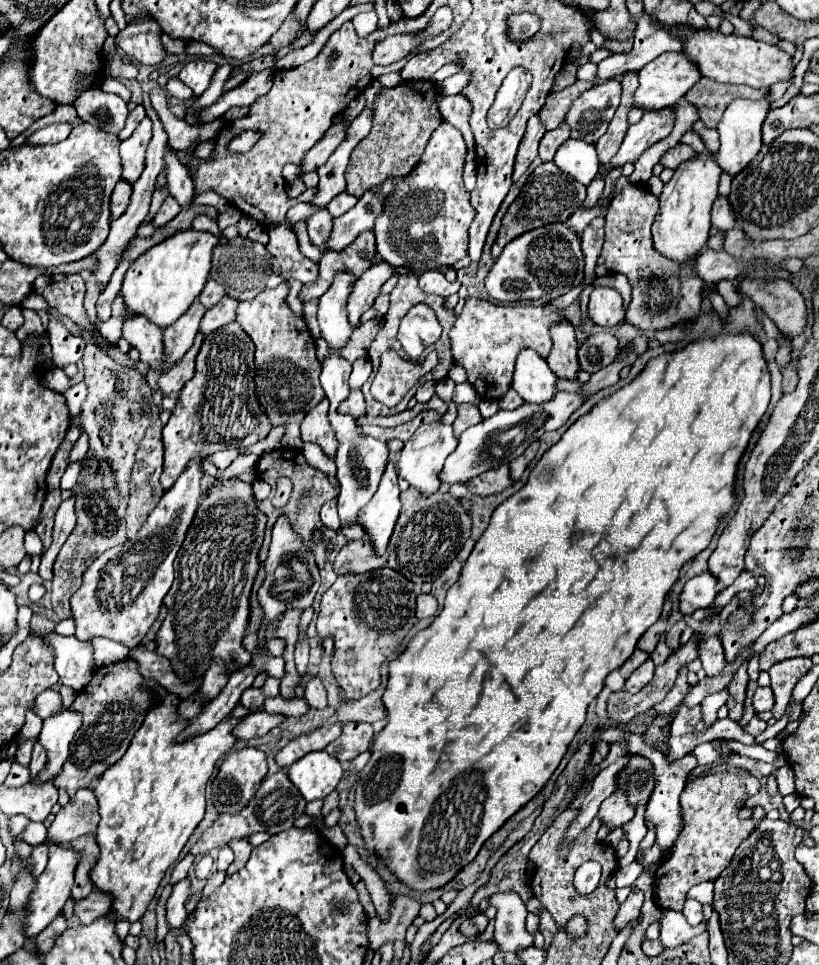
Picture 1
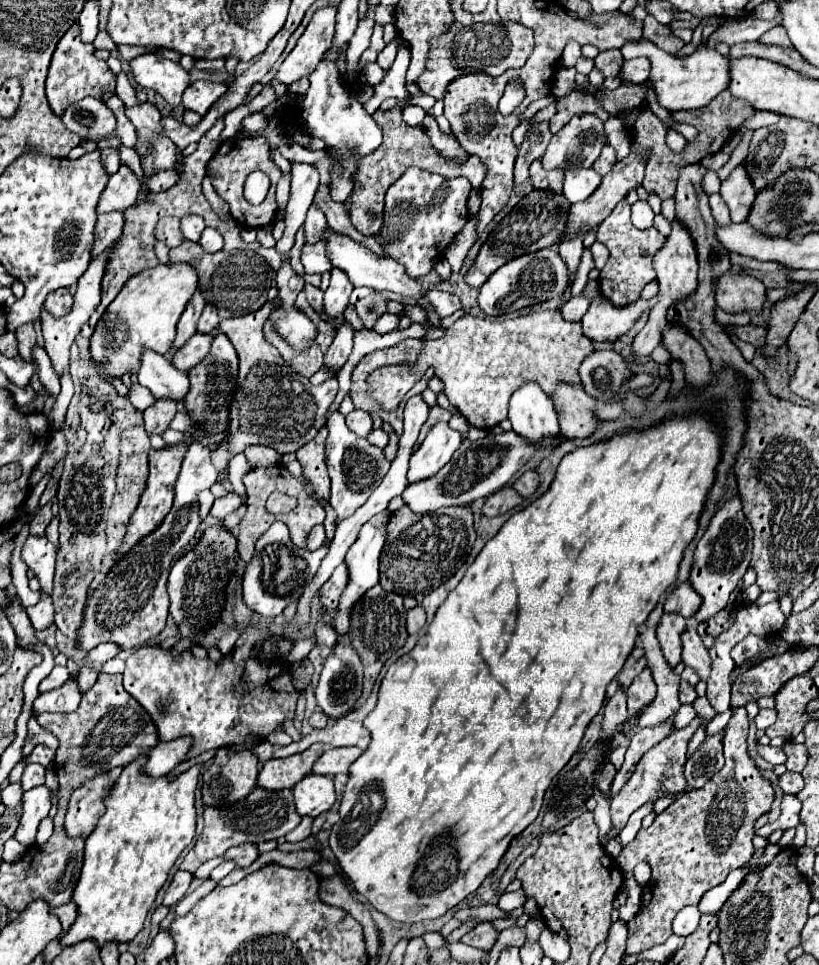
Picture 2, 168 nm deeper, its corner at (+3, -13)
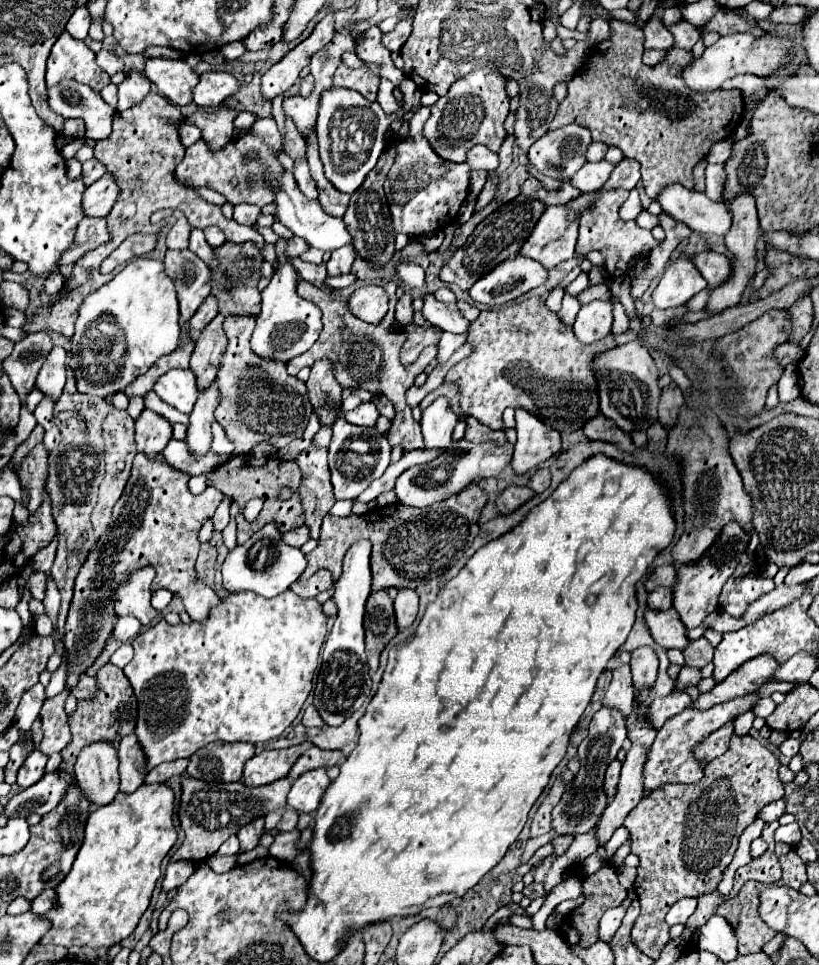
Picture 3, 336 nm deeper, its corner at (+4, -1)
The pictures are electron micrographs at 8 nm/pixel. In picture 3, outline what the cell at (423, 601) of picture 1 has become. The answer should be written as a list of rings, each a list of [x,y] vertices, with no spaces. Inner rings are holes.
[[[399,589],[399,595],[395,597],[393,603],[395,603],[395,617],[397,617],[399,629],[409,627],[417,617],[419,595],[411,589]]]

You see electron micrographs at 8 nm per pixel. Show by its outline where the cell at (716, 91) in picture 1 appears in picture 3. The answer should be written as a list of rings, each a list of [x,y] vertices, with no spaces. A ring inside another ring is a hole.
[[[611,21],[611,37],[595,45],[587,61],[571,81],[569,93],[559,103],[551,129],[577,121],[591,129],[593,141],[617,145],[625,157],[641,163],[641,181],[651,199],[673,183],[693,189],[693,167],[709,149],[729,139],[743,115],[743,95],[739,89],[717,89],[713,93],[689,91],[679,71],[685,67],[683,49],[669,49],[667,61],[649,67],[641,61],[643,31],[627,21]]]

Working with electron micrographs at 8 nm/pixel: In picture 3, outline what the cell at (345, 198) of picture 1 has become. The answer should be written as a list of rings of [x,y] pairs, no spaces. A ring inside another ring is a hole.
[[[329,87],[321,93],[315,125],[319,137],[319,155],[325,167],[325,177],[333,183],[335,189],[347,193],[359,189],[383,153],[385,133],[395,119],[399,119],[397,113],[387,115],[377,101],[371,103],[357,91],[345,87]]]

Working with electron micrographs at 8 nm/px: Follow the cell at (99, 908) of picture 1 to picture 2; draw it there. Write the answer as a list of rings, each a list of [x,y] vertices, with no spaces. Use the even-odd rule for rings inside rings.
[[[66,903],[66,905],[62,905],[62,907],[50,909],[50,913],[54,913],[54,915],[60,919],[62,929],[66,931],[66,929],[70,929],[70,923],[74,923],[74,917],[76,917],[76,905]]]

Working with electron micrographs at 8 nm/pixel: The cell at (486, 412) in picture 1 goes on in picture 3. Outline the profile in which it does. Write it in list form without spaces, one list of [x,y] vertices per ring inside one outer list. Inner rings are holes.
[[[445,397],[435,399],[421,419],[421,431],[425,447],[447,447],[453,441],[453,429],[457,425],[457,415],[451,411]]]

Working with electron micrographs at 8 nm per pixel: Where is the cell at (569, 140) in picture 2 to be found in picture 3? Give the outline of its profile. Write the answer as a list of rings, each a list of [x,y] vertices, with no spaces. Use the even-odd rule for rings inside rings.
[[[569,123],[549,131],[529,149],[529,163],[543,175],[567,181],[585,165],[585,153],[591,145],[591,131],[579,123]]]

